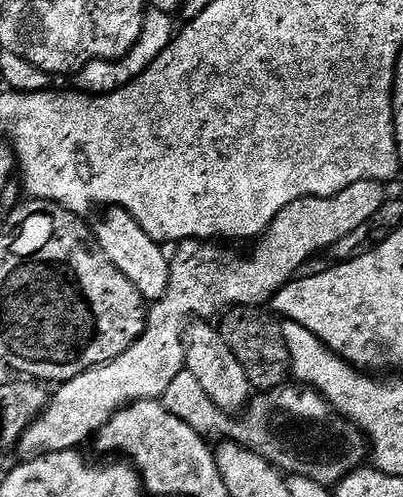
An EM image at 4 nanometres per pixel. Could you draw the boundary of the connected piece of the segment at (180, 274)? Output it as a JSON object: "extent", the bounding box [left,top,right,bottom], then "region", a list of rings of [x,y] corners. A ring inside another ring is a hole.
{"extent":[19,181,387,457],"region":[[[359,181],[355,185],[347,185],[347,189],[343,189],[337,195],[328,195],[327,197],[303,197],[299,201],[291,201],[291,205],[287,205],[287,209],[283,209],[279,214],[273,218],[271,225],[266,231],[256,240],[257,248],[254,249],[250,255],[228,255],[224,251],[224,246],[218,245],[213,241],[206,241],[204,239],[184,239],[183,242],[176,244],[175,250],[177,252],[172,252],[171,258],[169,260],[169,284],[167,285],[167,293],[163,293],[161,299],[156,300],[148,308],[147,314],[145,316],[145,331],[140,335],[131,346],[123,352],[119,357],[115,357],[110,363],[100,363],[98,367],[92,367],[83,372],[82,375],[77,375],[73,379],[66,379],[64,383],[60,384],[50,394],[49,404],[45,406],[45,410],[38,415],[37,420],[29,426],[28,429],[23,433],[21,440],[19,442],[19,451],[22,451],[22,456],[32,457],[34,455],[46,455],[47,453],[57,453],[59,451],[76,451],[82,445],[80,443],[85,443],[96,436],[97,431],[103,427],[103,425],[111,421],[111,417],[117,411],[123,410],[128,407],[130,403],[136,401],[136,399],[161,399],[165,394],[167,385],[171,385],[171,381],[175,381],[175,377],[178,373],[185,370],[185,345],[183,342],[183,332],[187,324],[194,317],[200,317],[202,320],[209,321],[214,317],[212,315],[220,316],[222,313],[234,308],[234,307],[259,307],[264,308],[266,304],[272,301],[276,295],[279,293],[279,289],[286,287],[289,282],[298,274],[297,271],[305,262],[308,261],[312,255],[317,255],[320,251],[325,251],[328,247],[333,247],[336,243],[341,243],[345,238],[348,237],[352,231],[357,231],[364,228],[370,221],[371,217],[375,217],[375,212],[378,211],[379,205],[383,205],[387,198],[386,184],[376,183],[375,181]]]}

